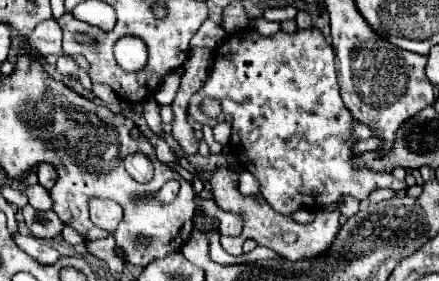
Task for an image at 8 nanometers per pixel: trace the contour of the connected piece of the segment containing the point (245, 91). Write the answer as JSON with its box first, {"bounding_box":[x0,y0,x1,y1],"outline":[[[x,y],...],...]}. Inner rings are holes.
{"bounding_box":[188,28,408,214],"outline":[[[310,28],[310,30],[298,30],[296,34],[286,34],[286,32],[278,32],[278,34],[274,34],[274,36],[260,36],[258,32],[254,32],[254,30],[248,30],[246,32],[246,42],[244,42],[244,38],[240,38],[240,42],[238,44],[234,44],[234,46],[230,46],[230,48],[234,48],[232,52],[232,56],[224,56],[224,54],[218,54],[216,58],[214,58],[214,64],[212,64],[212,70],[210,70],[210,78],[204,82],[204,86],[192,96],[192,100],[190,100],[190,106],[188,106],[188,116],[192,118],[192,120],[196,120],[196,122],[200,122],[200,124],[206,124],[206,126],[216,126],[218,122],[222,122],[224,120],[224,116],[228,114],[230,118],[232,118],[232,138],[230,138],[230,152],[244,164],[244,168],[248,170],[248,172],[252,172],[256,178],[258,178],[258,182],[260,182],[260,188],[262,188],[262,196],[264,196],[264,200],[276,210],[276,212],[282,212],[282,214],[292,214],[294,210],[296,210],[296,194],[286,194],[286,190],[296,190],[296,186],[310,186],[310,196],[314,198],[314,202],[312,202],[312,206],[316,204],[316,206],[326,206],[326,204],[334,204],[334,202],[338,202],[338,198],[340,196],[354,196],[354,198],[358,198],[360,202],[364,202],[366,198],[368,198],[368,194],[372,192],[372,190],[376,190],[376,188],[390,188],[390,190],[394,190],[394,192],[398,192],[398,190],[404,190],[404,188],[408,188],[406,186],[406,182],[400,182],[400,180],[396,180],[392,174],[380,174],[380,172],[368,172],[368,170],[354,170],[352,166],[350,166],[350,158],[352,158],[352,144],[356,142],[354,140],[354,136],[352,136],[352,124],[354,124],[354,118],[352,118],[352,114],[350,114],[350,110],[344,106],[344,102],[342,102],[342,98],[340,98],[340,90],[338,90],[338,82],[336,82],[336,66],[334,66],[334,50],[332,50],[332,46],[326,42],[326,38],[316,30],[316,28]],[[206,96],[214,96],[214,98],[218,98],[220,102],[222,102],[222,114],[218,116],[218,118],[208,118],[208,116],[204,116],[202,112],[200,112],[200,102],[202,102],[202,98],[206,98]]]}

